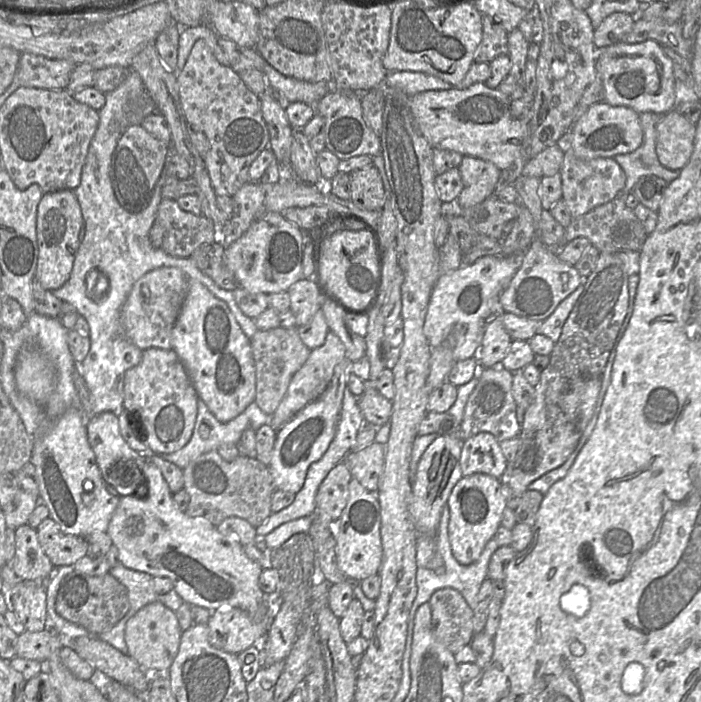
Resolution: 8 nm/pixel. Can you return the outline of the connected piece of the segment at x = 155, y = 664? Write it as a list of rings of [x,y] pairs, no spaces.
[[[152,602],[142,607],[128,620],[125,625],[124,638],[128,647],[128,655],[142,669],[149,673],[167,673],[178,653],[181,634],[175,612],[160,602]]]

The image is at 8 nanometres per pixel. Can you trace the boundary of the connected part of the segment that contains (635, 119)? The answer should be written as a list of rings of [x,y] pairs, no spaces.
[[[605,101],[594,103],[590,108],[572,124],[566,132],[562,143],[562,150],[572,150],[583,159],[599,157],[614,157],[618,154],[630,153],[642,143],[643,131],[640,124],[639,113],[626,106],[613,106]]]

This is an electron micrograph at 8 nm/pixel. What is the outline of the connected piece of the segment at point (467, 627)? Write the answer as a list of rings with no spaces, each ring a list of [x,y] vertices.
[[[454,588],[435,591],[429,604],[432,612],[431,629],[434,637],[453,654],[470,644],[473,631],[473,609]]]

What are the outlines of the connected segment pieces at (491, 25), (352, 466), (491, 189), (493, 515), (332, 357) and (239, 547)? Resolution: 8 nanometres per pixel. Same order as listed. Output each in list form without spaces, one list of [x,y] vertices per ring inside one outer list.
[[[482,14],[482,40],[474,52],[474,62],[490,63],[500,55],[508,54],[508,33],[491,16]]]
[[[371,443],[350,452],[344,461],[352,478],[365,489],[377,493],[385,465],[385,445]]]
[[[465,155],[458,168],[463,189],[457,200],[462,209],[481,203],[497,191],[501,170],[492,162]]]
[[[482,473],[462,476],[453,487],[448,500],[448,537],[454,558],[461,565],[470,565],[481,555],[487,542],[500,526],[506,499],[499,479]]]
[[[329,330],[324,343],[321,346],[310,350],[307,360],[292,377],[288,389],[279,406],[270,416],[269,424],[275,430],[280,429],[304,406],[321,396],[331,381],[334,368],[344,357],[344,344],[338,336]]]
[[[151,451],[140,452],[146,455],[146,459],[138,459],[136,462],[133,462],[134,465],[138,467],[141,473],[144,476],[145,482],[147,484],[147,493],[143,496],[121,496],[119,499],[118,506],[114,511],[111,520],[107,528],[107,535],[110,537],[112,544],[118,549],[118,557],[120,563],[126,568],[145,572],[153,577],[167,577],[173,583],[173,589],[178,593],[178,595],[183,599],[184,602],[191,604],[192,606],[200,606],[206,608],[210,611],[214,611],[219,608],[239,608],[246,611],[247,613],[256,613],[260,607],[268,607],[269,602],[281,602],[278,599],[278,596],[267,596],[261,589],[259,584],[259,577],[262,572],[262,568],[250,560],[244,550],[243,545],[235,536],[227,536],[218,531],[217,527],[211,525],[210,523],[204,522],[200,519],[195,519],[188,516],[184,511],[180,510],[173,500],[173,494],[171,493],[167,482],[165,481],[160,469],[150,461],[150,456],[154,453]]]

